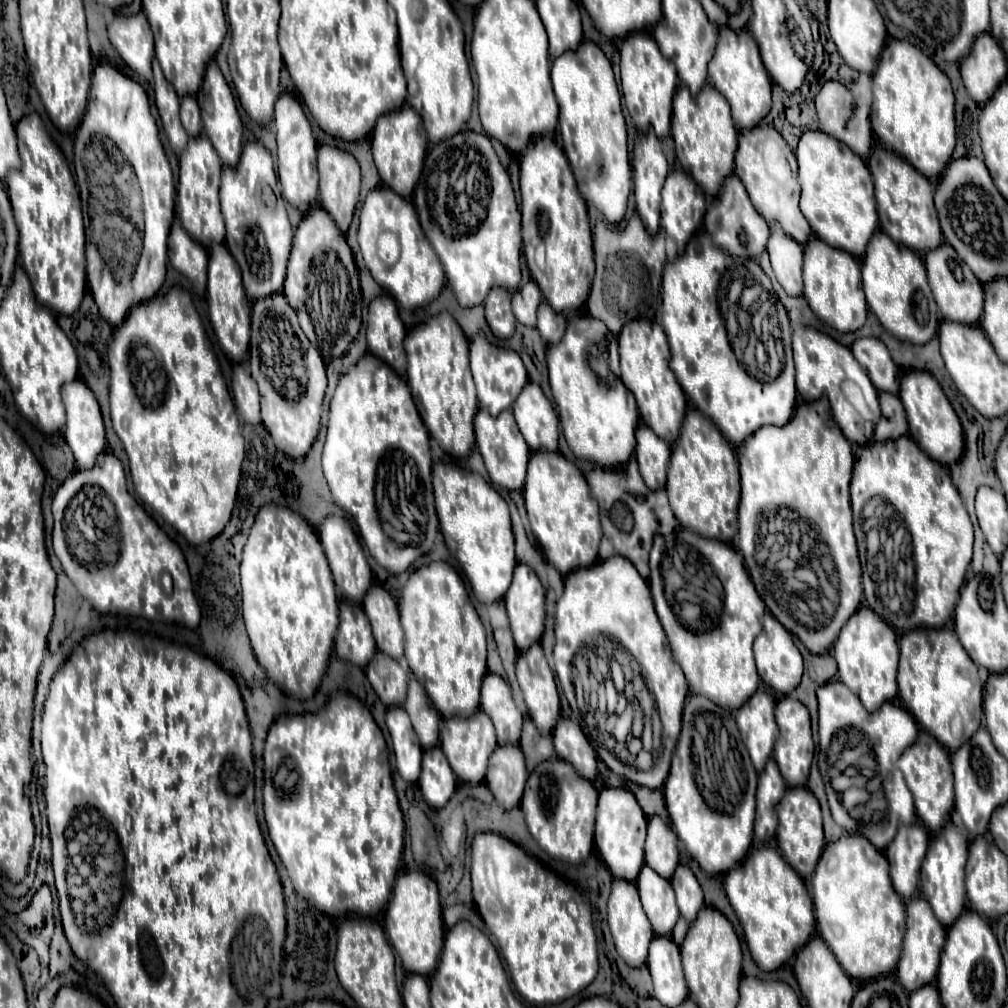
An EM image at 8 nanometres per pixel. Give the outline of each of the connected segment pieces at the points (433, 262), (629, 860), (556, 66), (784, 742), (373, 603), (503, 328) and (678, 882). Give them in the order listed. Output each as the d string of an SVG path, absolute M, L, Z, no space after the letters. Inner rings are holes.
M385 185L373 189L367 195L361 215L359 215L357 239L359 239L359 247L363 253L365 265L371 271L373 279L383 289L387 289L403 309L415 311L419 307L427 307L441 293L443 283L445 283L443 267L441 267L439 257L435 255L433 247L429 245L425 233L421 233L421 225L417 221L417 211L415 211L413 203L405 201L405 197L397 197L397 193L393 193ZM383 231L391 231L399 239L401 255L399 255L397 263L393 263L393 265L385 265L377 255L377 239Z
M603 789L599 793L597 805L597 821L595 821L595 847L607 865L609 873L615 879L625 879L635 883L641 867L643 867L643 845L645 845L645 829L647 817L635 801L633 793L625 789Z
M583 41L573 55L561 55L551 65L553 91L559 103L561 147L569 159L581 197L603 213L607 223L619 223L631 193L631 165L621 97L609 59L603 51Z
M783 697L783 699L777 701L775 721L779 725L779 737L775 741L773 759L777 761L781 777L783 777L787 787L805 787L807 777L809 777L809 767L811 767L811 761L813 761L813 751L815 751L815 743L813 743L813 735L811 735L809 711L795 697Z
M375 583L373 589L369 589L369 593L365 595L363 611L371 623L377 649L399 661L403 657L405 639L393 597L379 583Z
M491 289L485 299L485 321L497 339L509 339L515 331L515 317L511 313L511 295L505 289Z
M679 865L671 885L675 889L675 897L677 897L677 907L681 917L685 917L687 923L693 923L697 913L703 907L703 893L701 887L693 875L693 871L687 865Z

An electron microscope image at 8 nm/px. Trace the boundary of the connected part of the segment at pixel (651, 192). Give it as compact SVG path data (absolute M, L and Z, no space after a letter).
M641 133L633 149L633 193L637 213L649 235L659 231L661 185L667 177L667 159L655 133Z

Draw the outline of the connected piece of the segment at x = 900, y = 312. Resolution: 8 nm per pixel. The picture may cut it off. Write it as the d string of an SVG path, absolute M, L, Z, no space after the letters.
M881 231L871 237L869 249L863 257L863 291L869 311L875 313L879 323L895 339L925 345L935 337L939 327L939 311L925 277L921 257L917 257L911 249L905 249L905 245L895 243L891 237L885 237Z

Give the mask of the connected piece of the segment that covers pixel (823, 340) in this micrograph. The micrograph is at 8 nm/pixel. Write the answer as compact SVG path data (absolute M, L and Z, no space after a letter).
M797 327L793 331L793 357L797 371L797 393L801 399L805 403L827 399L833 423L841 429L843 437L849 443L857 443L861 447L867 445L873 439L873 429L881 417L881 409L877 389L871 383L867 369L853 357L851 349L813 327Z

